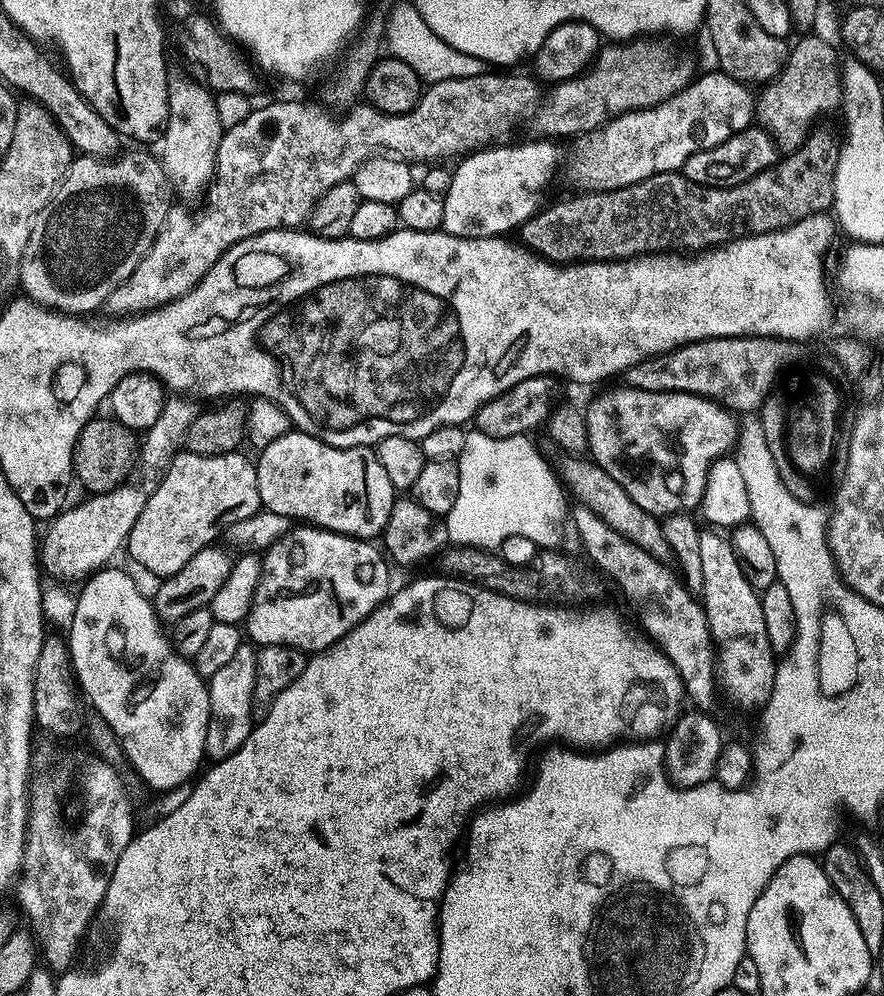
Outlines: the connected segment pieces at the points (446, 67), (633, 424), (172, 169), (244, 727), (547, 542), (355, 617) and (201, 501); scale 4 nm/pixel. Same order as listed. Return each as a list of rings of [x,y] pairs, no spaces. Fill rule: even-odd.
[[[410,2],[397,6],[396,17],[392,22],[388,30],[388,48],[392,51],[389,53],[395,59],[406,62],[406,66],[410,66],[410,70],[414,70],[414,74],[418,74],[418,78],[425,85],[446,82],[454,78],[484,75],[486,66],[483,62],[470,54],[462,54],[462,50],[454,50],[454,46],[442,42],[442,38],[438,38],[438,34],[434,34],[434,30],[426,26],[422,14],[418,14],[418,10]]]
[[[617,386],[613,392],[600,397],[589,408],[586,408],[586,421],[588,452],[591,459],[599,468],[606,470],[606,474],[610,474],[610,478],[614,478],[614,482],[618,482],[618,486],[622,486],[622,490],[639,506],[641,512],[646,512],[653,518],[667,518],[677,514],[684,514],[690,510],[687,508],[699,509],[704,487],[707,484],[707,474],[711,470],[712,464],[720,457],[727,457],[735,449],[738,441],[738,420],[729,409],[725,408],[723,404],[717,404],[715,400],[707,400],[705,396],[695,396],[685,392],[647,392],[646,390],[634,390],[633,388]]]
[[[169,79],[168,82],[168,121],[164,135],[158,141],[158,159],[164,166],[164,173],[175,191],[184,196],[192,196],[196,191],[203,191],[209,184],[216,169],[216,155],[220,137],[224,135],[225,125],[220,125],[220,112],[216,109],[217,97],[203,83],[195,84],[192,80]]]
[[[241,642],[234,658],[222,666],[207,681],[210,694],[210,722],[206,730],[204,751],[209,761],[224,760],[246,742],[254,727],[254,682],[256,681],[257,649],[251,643]]]
[[[475,430],[469,431],[465,438],[465,448],[458,457],[456,469],[458,470],[458,498],[454,498],[454,506],[448,511],[446,517],[446,527],[448,529],[448,539],[453,545],[465,544],[469,550],[494,550],[503,540],[508,540],[511,536],[521,536],[524,540],[529,540],[532,544],[537,544],[540,550],[552,550],[557,547],[560,540],[560,519],[567,517],[570,512],[569,505],[564,505],[565,491],[562,489],[561,483],[552,474],[551,468],[540,457],[540,452],[531,444],[527,435],[511,436],[510,438],[490,438],[486,434]]]
[[[315,526],[299,528],[293,529],[263,553],[262,574],[246,621],[246,636],[256,646],[281,644],[305,654],[315,654],[341,640],[388,599],[390,564],[385,553],[367,539],[344,536]]]
[[[187,450],[177,452],[163,469],[160,485],[149,491],[146,506],[128,535],[126,552],[156,578],[173,576],[198,550],[215,545],[224,531],[225,535],[238,522],[261,511],[256,465],[242,453],[203,456]]]

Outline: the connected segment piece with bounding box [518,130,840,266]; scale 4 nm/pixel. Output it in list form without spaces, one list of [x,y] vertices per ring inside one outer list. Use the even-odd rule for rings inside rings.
[[[816,130],[796,152],[787,153],[783,158],[777,159],[774,167],[767,168],[762,174],[738,186],[707,188],[698,182],[690,182],[690,178],[686,178],[683,171],[677,170],[654,174],[642,182],[634,182],[618,190],[605,192],[584,190],[581,196],[572,196],[569,200],[558,201],[557,204],[549,203],[543,210],[530,217],[525,224],[520,225],[519,243],[529,253],[561,266],[635,260],[641,256],[668,254],[673,249],[680,254],[704,254],[729,244],[732,240],[777,232],[811,216],[827,213],[832,208],[834,174],[838,170],[839,157],[840,144],[837,137],[835,140],[830,133]]]

